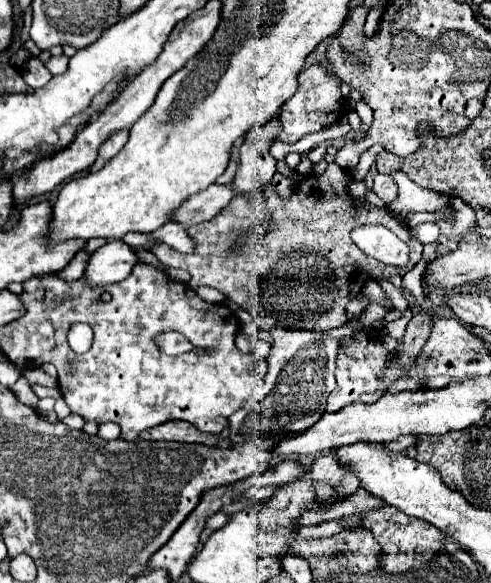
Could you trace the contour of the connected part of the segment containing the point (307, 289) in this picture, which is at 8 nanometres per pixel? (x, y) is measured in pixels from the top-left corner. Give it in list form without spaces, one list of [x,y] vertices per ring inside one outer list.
[[[330,162],[322,176],[312,174],[312,176],[302,178],[296,190],[286,198],[280,198],[272,184],[266,184],[264,192],[266,192],[266,206],[272,212],[272,228],[270,228],[270,234],[266,234],[264,238],[254,238],[254,244],[248,244],[248,250],[244,252],[234,254],[228,250],[230,250],[230,244],[234,242],[232,234],[236,234],[238,230],[250,230],[256,224],[256,218],[252,218],[250,196],[232,198],[230,204],[224,206],[218,216],[214,216],[208,222],[200,222],[188,228],[188,236],[194,242],[194,250],[190,254],[182,254],[164,242],[154,242],[150,252],[164,266],[182,268],[190,272],[192,276],[192,280],[188,282],[190,288],[198,288],[198,286],[216,288],[228,300],[236,302],[240,308],[248,310],[250,314],[256,314],[256,316],[270,314],[278,318],[290,318],[290,330],[298,328],[298,330],[324,332],[324,330],[338,328],[346,322],[346,304],[354,298],[354,296],[346,296],[346,276],[352,280],[358,280],[360,284],[366,284],[370,280],[390,280],[396,288],[402,288],[402,276],[410,272],[422,258],[422,244],[414,236],[412,236],[412,258],[408,260],[406,266],[388,266],[362,254],[362,250],[350,240],[352,218],[348,214],[356,214],[356,210],[352,210],[352,200],[342,200],[342,198],[352,198],[348,190],[350,182],[352,182],[352,174],[340,168],[336,162]]]

